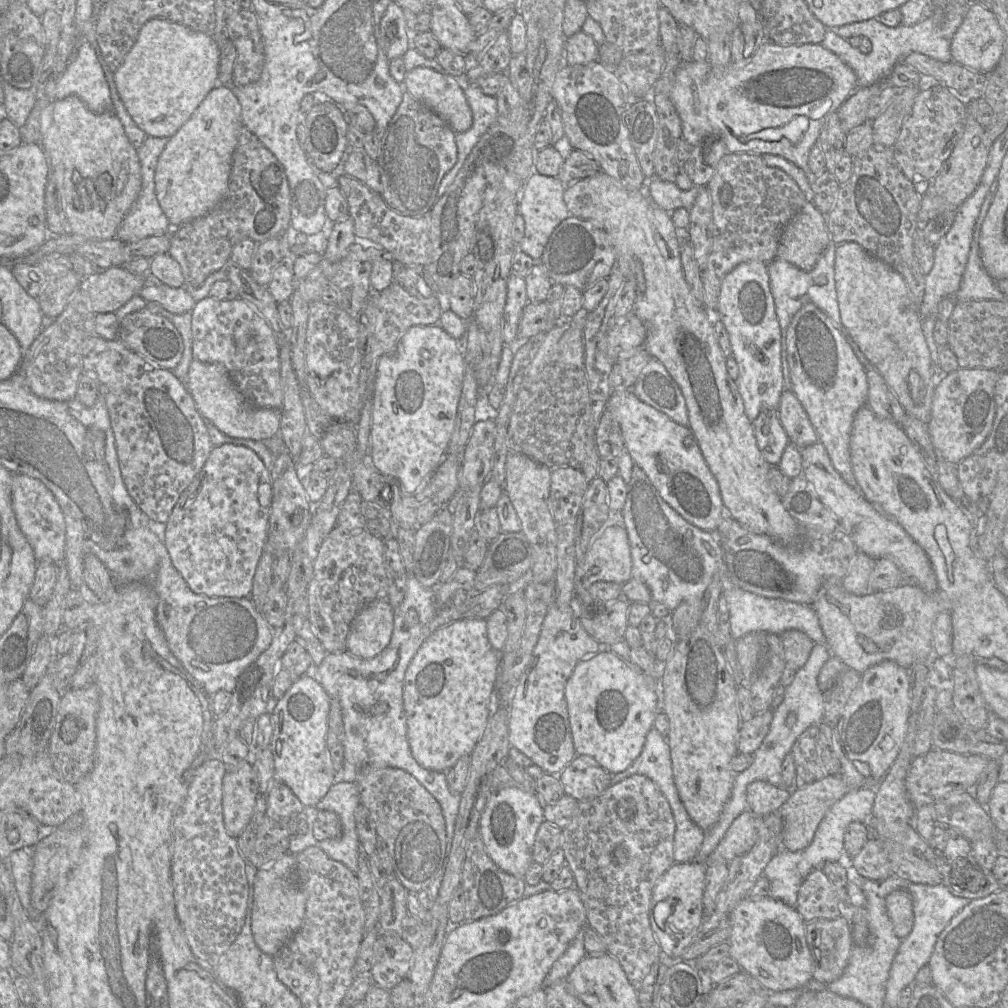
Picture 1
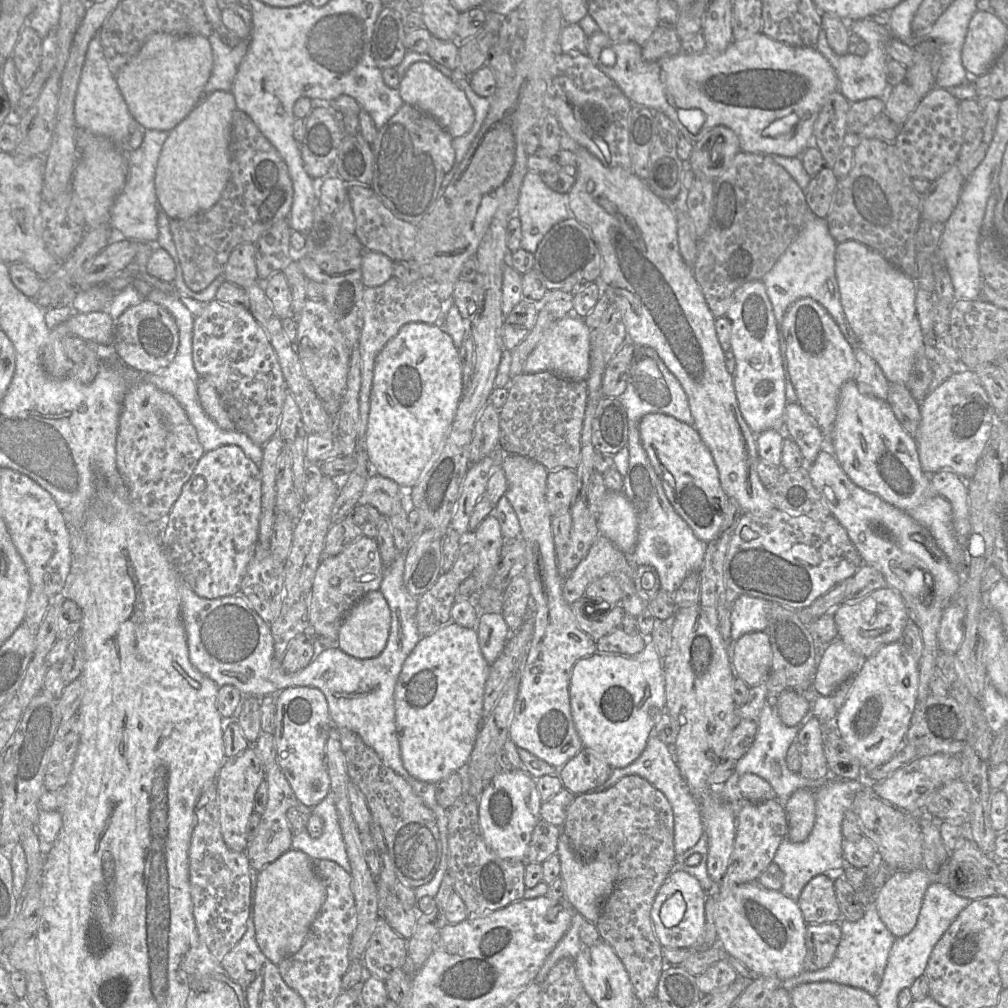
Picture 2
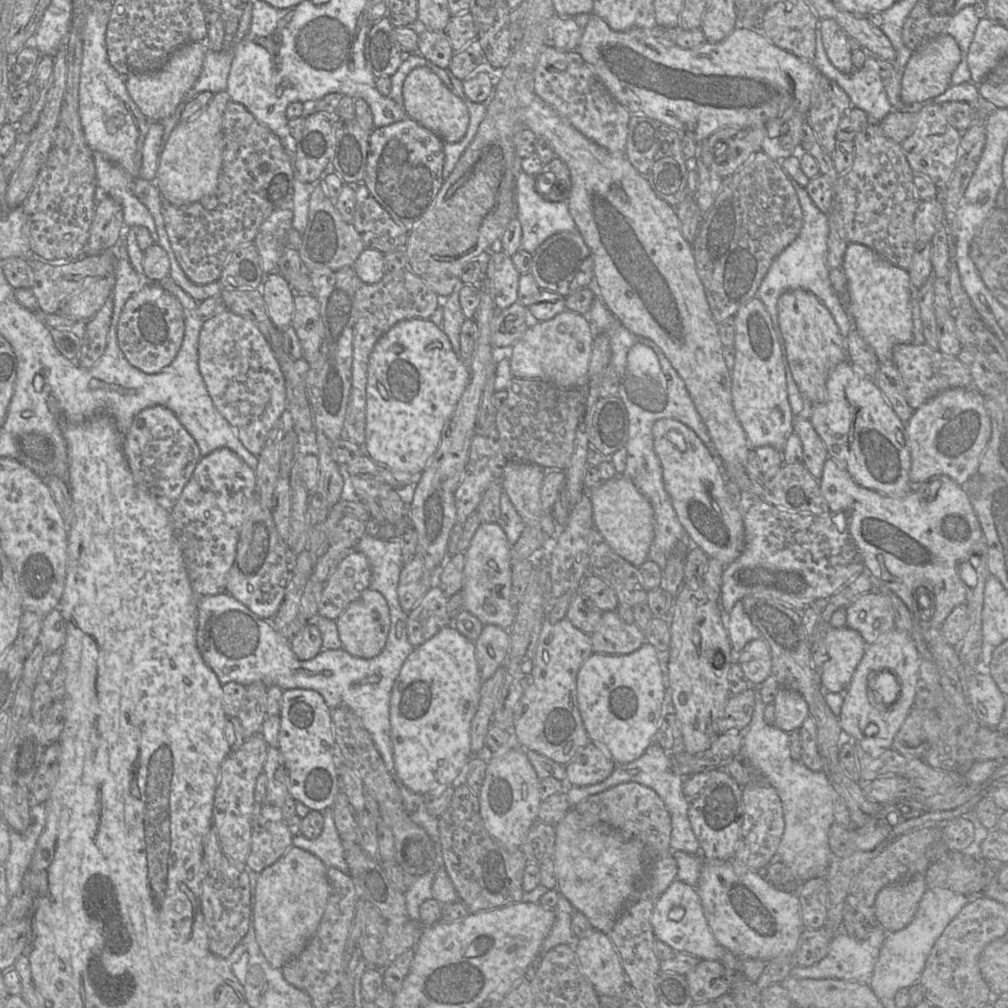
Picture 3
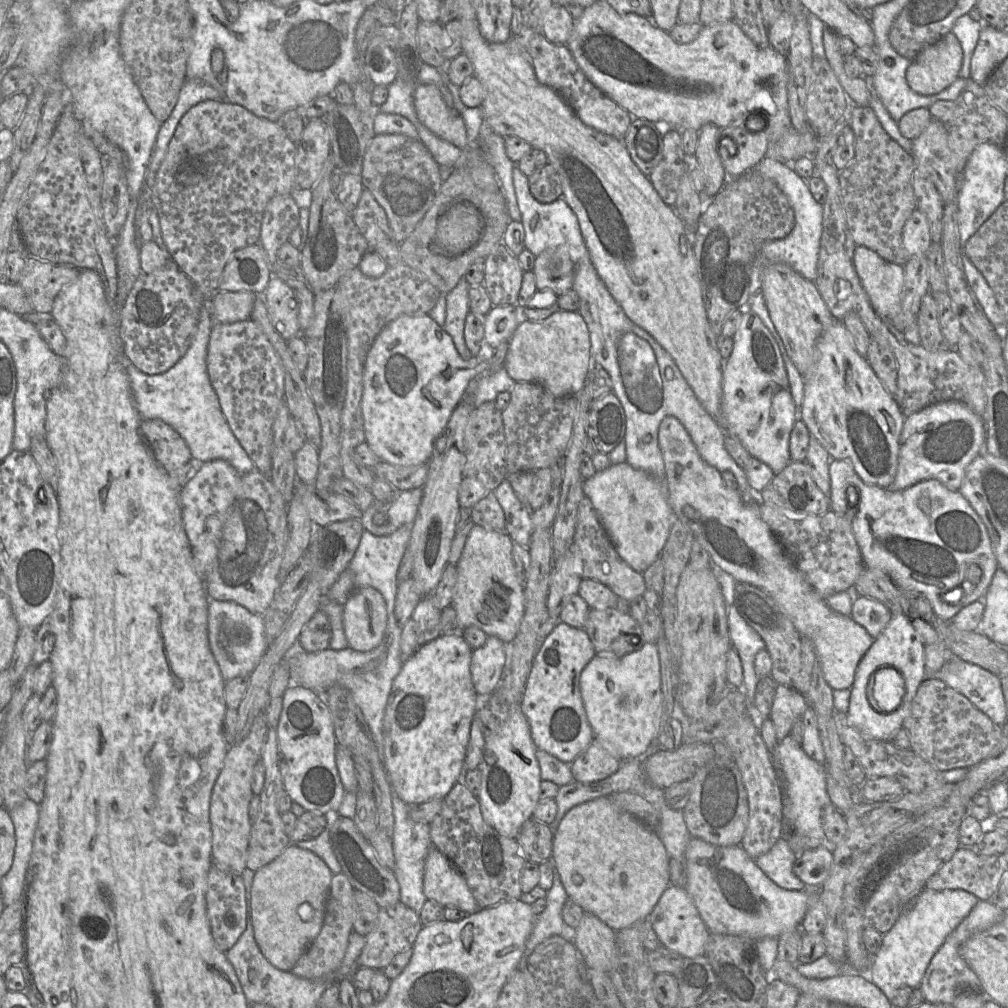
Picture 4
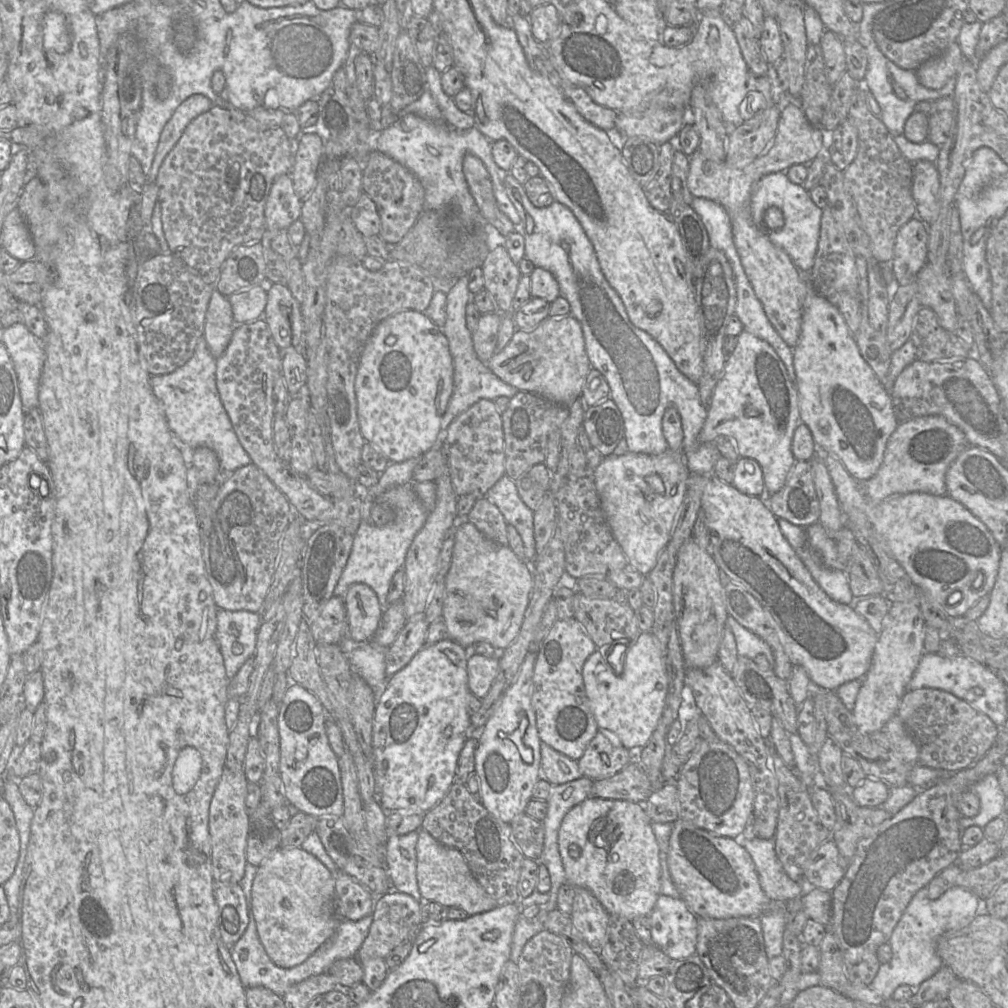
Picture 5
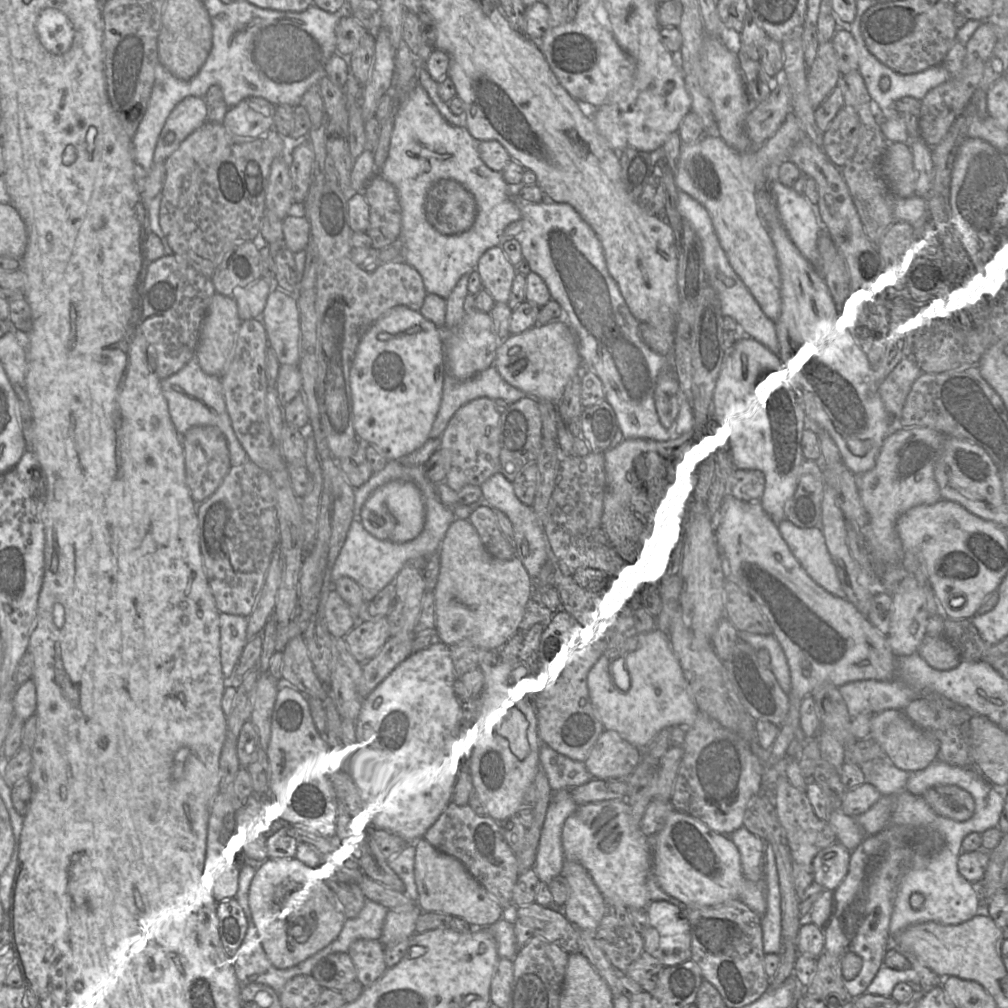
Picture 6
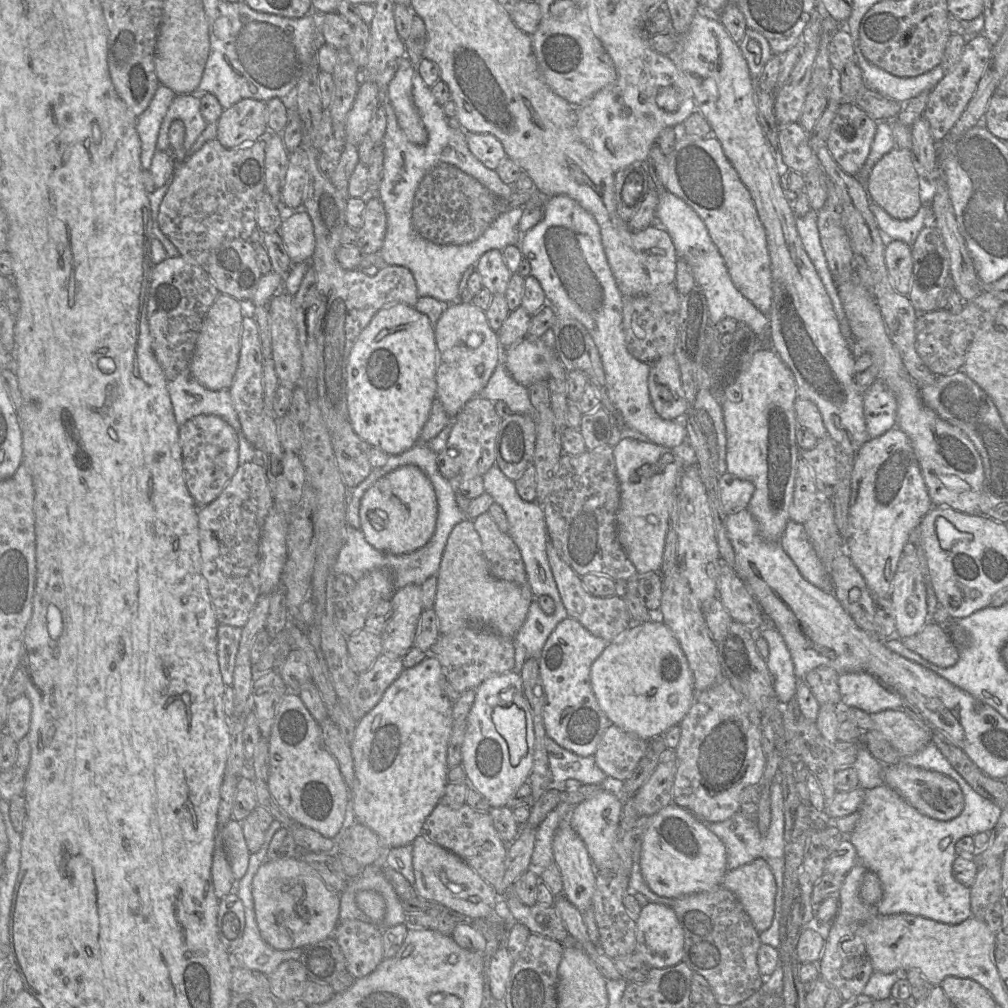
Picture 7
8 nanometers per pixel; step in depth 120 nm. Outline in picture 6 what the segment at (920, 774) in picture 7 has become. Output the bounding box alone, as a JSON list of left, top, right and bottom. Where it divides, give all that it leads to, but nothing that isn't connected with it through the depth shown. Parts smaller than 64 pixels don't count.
[922,785,975,821]

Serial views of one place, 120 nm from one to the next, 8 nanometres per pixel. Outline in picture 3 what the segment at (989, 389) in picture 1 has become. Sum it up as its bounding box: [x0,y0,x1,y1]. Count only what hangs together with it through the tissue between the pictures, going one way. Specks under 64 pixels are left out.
[905,387,991,486]

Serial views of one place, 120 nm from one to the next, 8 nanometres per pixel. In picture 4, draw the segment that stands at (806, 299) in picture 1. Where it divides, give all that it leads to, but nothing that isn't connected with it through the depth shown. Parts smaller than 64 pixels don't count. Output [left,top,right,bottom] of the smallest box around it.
[746,157,824,408]

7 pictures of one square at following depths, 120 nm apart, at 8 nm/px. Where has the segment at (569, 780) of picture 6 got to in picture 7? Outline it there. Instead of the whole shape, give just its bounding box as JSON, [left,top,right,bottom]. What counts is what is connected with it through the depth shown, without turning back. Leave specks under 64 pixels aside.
[545,736,611,789]

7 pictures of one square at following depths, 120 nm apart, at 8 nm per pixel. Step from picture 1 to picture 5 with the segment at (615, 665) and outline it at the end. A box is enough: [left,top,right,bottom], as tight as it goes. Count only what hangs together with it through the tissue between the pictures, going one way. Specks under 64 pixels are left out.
[583,632,668,750]

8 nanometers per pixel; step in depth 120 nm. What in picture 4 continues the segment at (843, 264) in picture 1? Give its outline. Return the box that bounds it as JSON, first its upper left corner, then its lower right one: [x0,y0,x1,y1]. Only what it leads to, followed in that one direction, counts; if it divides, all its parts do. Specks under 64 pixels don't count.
[853,246,904,321]

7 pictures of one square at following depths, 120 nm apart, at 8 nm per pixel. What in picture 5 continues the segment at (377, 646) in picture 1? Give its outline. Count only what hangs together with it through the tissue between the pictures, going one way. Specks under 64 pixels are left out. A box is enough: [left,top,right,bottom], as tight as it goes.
[344,583,383,644]

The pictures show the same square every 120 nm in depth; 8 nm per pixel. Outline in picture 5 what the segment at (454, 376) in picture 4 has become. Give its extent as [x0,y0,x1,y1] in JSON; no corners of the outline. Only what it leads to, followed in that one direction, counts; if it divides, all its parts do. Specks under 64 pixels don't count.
[355,311,453,463]

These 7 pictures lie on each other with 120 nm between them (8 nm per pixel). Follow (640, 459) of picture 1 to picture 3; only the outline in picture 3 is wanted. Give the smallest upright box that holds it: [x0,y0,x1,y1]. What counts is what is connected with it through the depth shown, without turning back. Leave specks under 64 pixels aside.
[652,420,744,566]

